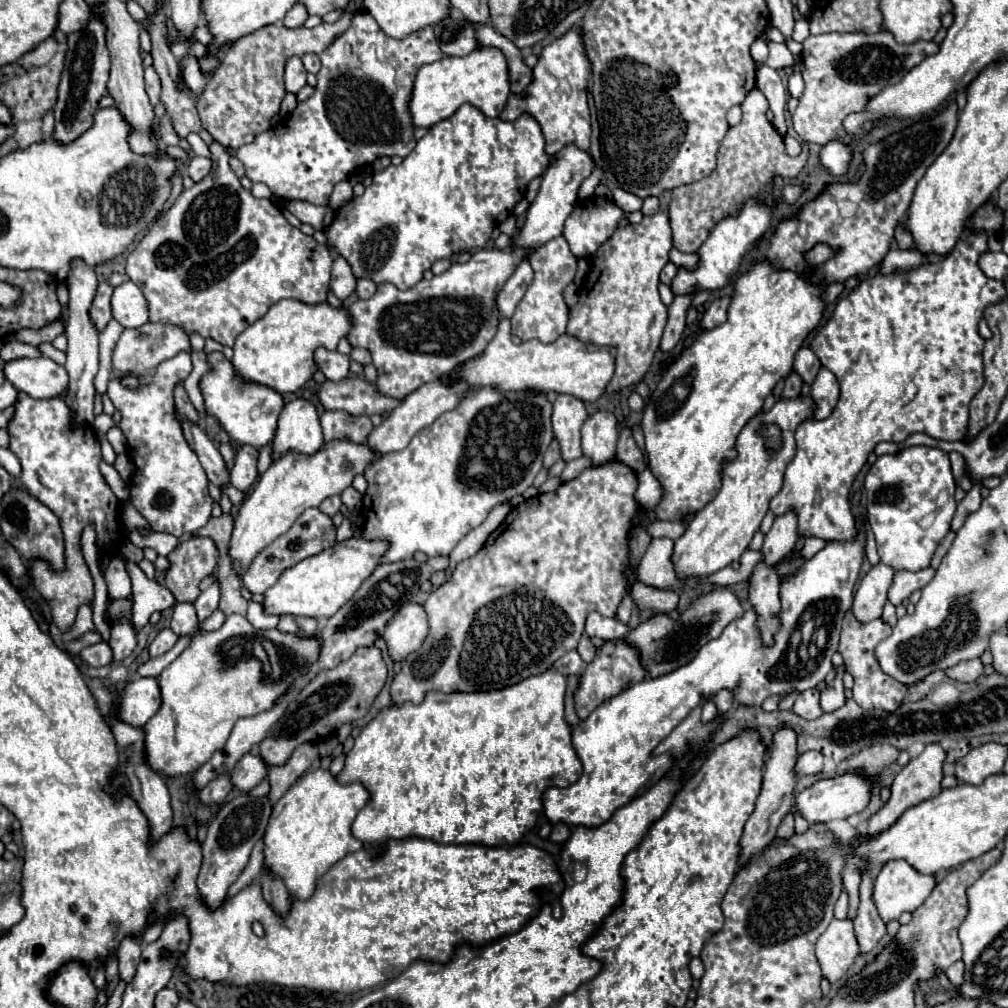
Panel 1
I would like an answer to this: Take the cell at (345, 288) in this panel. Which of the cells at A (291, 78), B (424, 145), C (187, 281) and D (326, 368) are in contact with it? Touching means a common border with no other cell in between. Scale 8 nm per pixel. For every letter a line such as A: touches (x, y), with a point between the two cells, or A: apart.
A: apart
B: touches (347, 263)
C: touches (330, 271)
D: apart

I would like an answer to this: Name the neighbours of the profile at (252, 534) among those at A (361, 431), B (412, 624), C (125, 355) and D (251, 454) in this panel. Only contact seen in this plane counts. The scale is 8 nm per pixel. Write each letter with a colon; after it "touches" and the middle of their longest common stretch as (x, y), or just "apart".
A: touches (345, 439)
B: apart
C: apart
D: touches (253, 485)

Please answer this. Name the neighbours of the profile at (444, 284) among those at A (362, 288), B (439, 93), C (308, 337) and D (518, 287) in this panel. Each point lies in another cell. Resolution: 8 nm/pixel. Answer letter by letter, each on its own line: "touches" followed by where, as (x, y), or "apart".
A: touches (368, 297)
B: apart
C: touches (350, 318)
D: touches (503, 286)

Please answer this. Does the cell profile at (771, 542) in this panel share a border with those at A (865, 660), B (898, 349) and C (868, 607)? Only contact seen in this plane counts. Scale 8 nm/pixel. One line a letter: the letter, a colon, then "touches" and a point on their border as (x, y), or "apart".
A: apart
B: touches (796, 519)
C: apart

